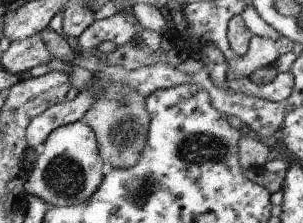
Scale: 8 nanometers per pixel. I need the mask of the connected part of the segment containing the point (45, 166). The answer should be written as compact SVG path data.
M82 120L50 131L38 149L31 171L27 172L24 191L50 207L75 206L86 202L97 191L104 176L96 145L93 130Z

